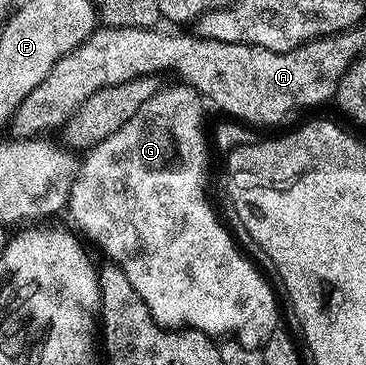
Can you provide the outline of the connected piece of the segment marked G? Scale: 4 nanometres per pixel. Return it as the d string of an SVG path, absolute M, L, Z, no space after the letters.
M175 86L157 89L113 135L85 154L88 156L79 164L66 211L76 222L75 230L92 242L109 264L120 267L158 326L234 337L244 347L259 349L270 333L278 330L278 297L256 272L255 263L237 247L231 230L220 224L208 200L210 139L206 131L204 135L205 100L190 86Z

